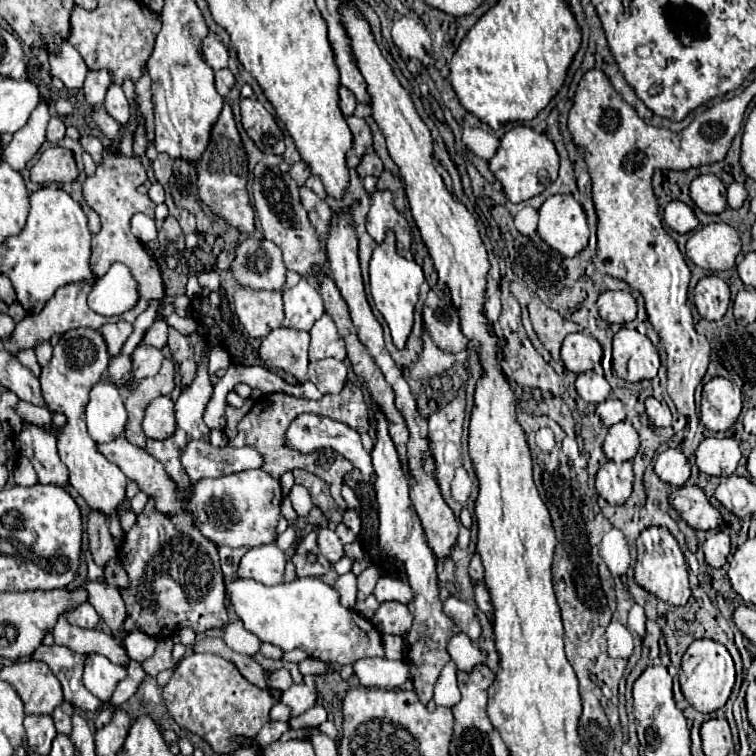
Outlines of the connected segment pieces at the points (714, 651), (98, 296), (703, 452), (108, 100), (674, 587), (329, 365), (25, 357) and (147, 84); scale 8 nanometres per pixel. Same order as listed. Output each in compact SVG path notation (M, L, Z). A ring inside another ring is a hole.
M695 640L687 652L683 654L683 662L681 662L681 672L679 672L679 680L681 680L681 692L687 698L687 702L699 710L699 712L715 712L717 708L725 706L725 702L729 700L731 688L735 684L735 666L733 666L733 658L729 654L729 650L715 642L715 640Z
M113 264L89 294L89 308L101 316L119 316L139 302L139 284L125 264Z
M705 438L699 444L695 458L701 472L727 478L735 472L741 460L741 450L733 438Z
M111 84L109 90L107 90L107 96L105 96L105 108L107 112L119 122L119 124L127 124L129 120L129 114L131 114L131 106L121 90L119 84Z
M663 526L645 528L637 538L637 562L635 562L635 582L655 594L659 600L675 606L687 604L691 596L685 556L675 540L675 536Z
M333 358L311 362L309 380L319 388L321 394L339 394L347 380L347 366Z
M27 348L27 350L19 350L17 360L19 360L25 368L29 368L35 376L41 374L41 366L39 366L39 362L37 362L37 358L35 358L35 352L33 352L31 348Z
M143 68L143 76L135 84L135 94L137 94L137 102L139 102L139 112L145 118L147 136L153 142L153 126L151 126L151 80L149 80L149 74L147 74L147 68Z

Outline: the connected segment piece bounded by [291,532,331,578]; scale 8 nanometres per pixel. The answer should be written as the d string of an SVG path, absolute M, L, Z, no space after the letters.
M311 532L295 550L291 562L297 568L297 576L323 576L331 564L321 556L317 548L317 532Z

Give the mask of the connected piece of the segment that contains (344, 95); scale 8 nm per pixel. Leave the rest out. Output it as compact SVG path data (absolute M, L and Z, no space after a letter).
M345 86L339 88L339 108L343 112L343 116L351 116L355 112L355 106L357 106L357 100L353 96L353 92L349 92Z

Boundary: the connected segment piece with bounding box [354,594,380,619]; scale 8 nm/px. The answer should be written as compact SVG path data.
M372 594L365 601L363 601L360 605L355 605L354 610L358 611L360 615L362 615L366 619L371 619L374 616L374 612L379 607L380 603L377 601L375 596Z

